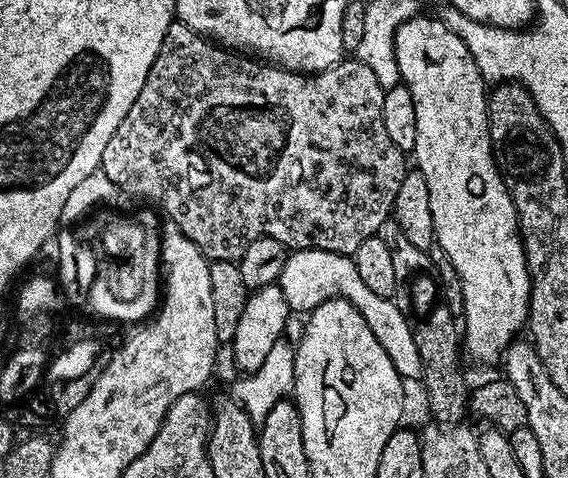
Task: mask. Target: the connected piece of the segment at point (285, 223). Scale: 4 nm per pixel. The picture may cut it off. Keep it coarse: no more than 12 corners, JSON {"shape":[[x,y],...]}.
{"shape":[[174,21],[99,170],[205,254],[351,257],[407,170],[362,59]]}

